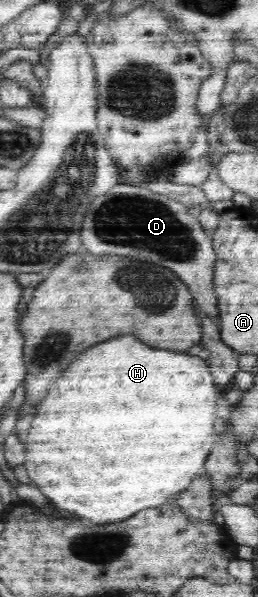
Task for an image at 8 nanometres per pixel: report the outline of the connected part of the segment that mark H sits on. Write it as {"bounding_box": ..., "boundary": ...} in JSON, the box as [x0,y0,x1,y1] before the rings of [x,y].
{"bounding_box":[23,335,219,523],"boundary":[[[132,335],[108,339],[84,351],[38,403],[23,465],[33,483],[60,509],[94,523],[128,519],[140,509],[158,507],[185,492],[194,477],[205,473],[206,459],[217,443],[214,421],[219,396],[202,358],[150,347]]]}

